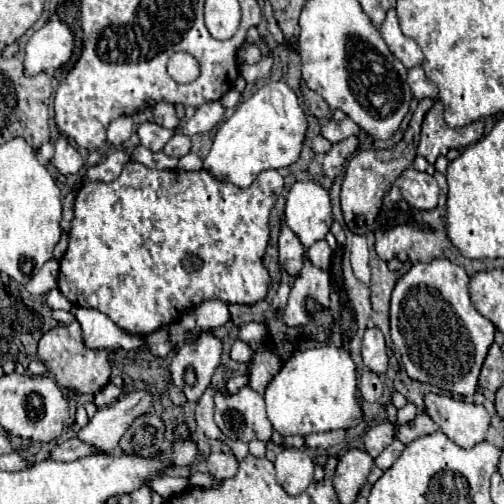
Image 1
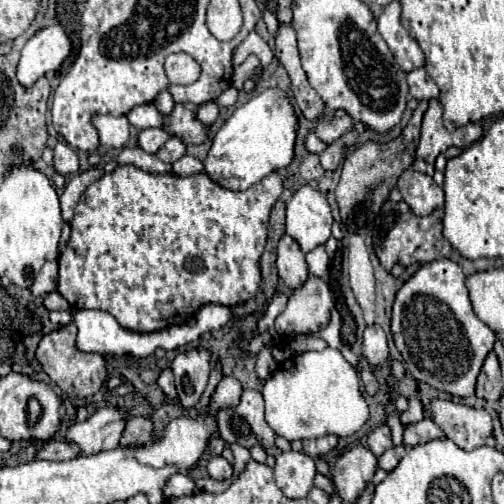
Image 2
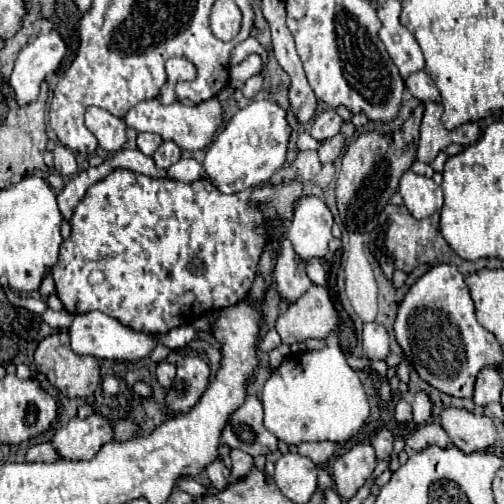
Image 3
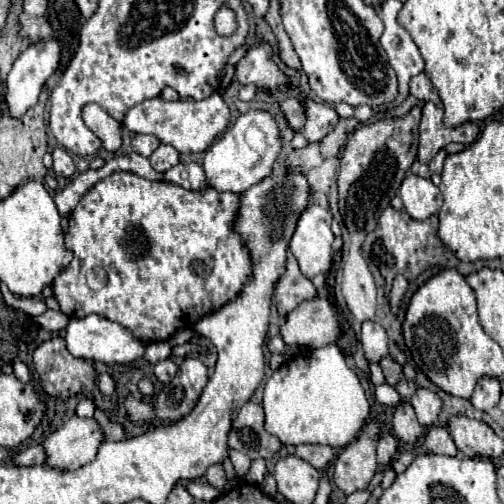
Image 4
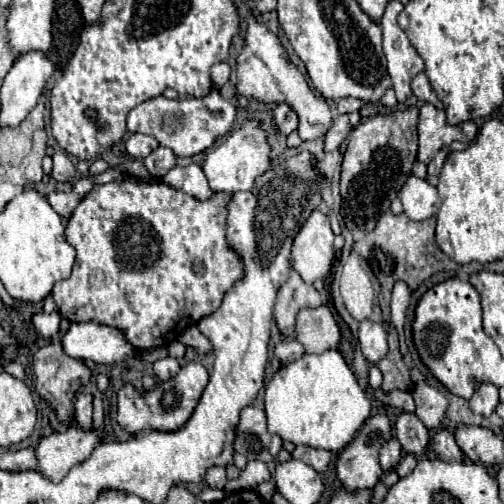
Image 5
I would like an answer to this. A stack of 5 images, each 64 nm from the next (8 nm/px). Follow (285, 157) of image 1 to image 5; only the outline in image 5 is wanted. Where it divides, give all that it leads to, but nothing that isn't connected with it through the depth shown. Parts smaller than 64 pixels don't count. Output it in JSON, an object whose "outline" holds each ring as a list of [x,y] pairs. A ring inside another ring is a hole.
{"outline":[[[256,120],[246,122],[242,128],[232,132],[226,138],[226,142],[210,148],[202,164],[202,170],[208,178],[212,192],[228,192],[228,194],[238,190],[250,190],[256,176],[264,174],[268,168],[270,168],[270,144],[266,142],[266,134],[260,130]]]}

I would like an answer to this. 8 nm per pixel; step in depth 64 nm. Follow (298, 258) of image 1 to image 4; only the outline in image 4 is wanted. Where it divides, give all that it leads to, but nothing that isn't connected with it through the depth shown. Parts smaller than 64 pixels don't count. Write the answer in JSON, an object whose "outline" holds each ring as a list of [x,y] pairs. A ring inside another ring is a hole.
{"outline":[[[288,252],[286,272],[276,284],[276,306],[280,316],[288,316],[300,302],[312,300],[316,296],[316,288],[310,280],[306,280],[296,264],[296,258]]]}

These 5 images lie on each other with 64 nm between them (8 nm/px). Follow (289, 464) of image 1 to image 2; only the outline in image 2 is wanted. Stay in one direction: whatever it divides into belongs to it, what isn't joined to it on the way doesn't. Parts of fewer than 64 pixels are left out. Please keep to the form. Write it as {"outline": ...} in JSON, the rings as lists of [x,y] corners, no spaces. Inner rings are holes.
{"outline":[[[282,452],[276,456],[276,468],[274,468],[276,484],[284,492],[286,498],[298,500],[306,498],[308,492],[314,486],[316,466],[310,456],[304,452]]]}

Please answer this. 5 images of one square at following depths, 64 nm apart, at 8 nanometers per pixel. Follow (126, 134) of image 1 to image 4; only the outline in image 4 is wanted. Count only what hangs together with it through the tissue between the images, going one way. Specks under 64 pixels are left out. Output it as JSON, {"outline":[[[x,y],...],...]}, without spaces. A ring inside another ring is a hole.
{"outline":[[[96,104],[84,106],[82,118],[84,118],[86,126],[92,128],[92,132],[96,132],[96,136],[100,136],[100,140],[108,152],[116,152],[120,148],[122,126],[116,124],[116,120],[112,120],[100,106],[96,106]]]}

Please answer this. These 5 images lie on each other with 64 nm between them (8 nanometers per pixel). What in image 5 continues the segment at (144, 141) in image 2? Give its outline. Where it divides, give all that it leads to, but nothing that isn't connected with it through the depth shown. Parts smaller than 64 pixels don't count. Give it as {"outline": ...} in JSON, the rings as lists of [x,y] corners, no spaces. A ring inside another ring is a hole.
{"outline":[[[132,134],[126,140],[126,152],[134,158],[134,160],[144,160],[144,156],[148,156],[152,150],[158,148],[156,138],[146,136],[146,134]]]}

